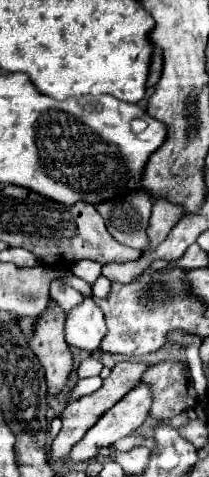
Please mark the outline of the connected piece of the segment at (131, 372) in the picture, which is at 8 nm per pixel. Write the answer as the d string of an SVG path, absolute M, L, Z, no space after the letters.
M121 361L117 363L113 369L111 369L111 375L103 381L103 387L91 395L85 395L85 397L79 397L75 401L71 401L65 411L61 413L61 421L63 421L63 427L59 431L59 435L53 439L53 445L51 445L51 459L57 461L57 459L65 459L69 455L69 451L73 449L73 445L77 441L81 441L81 437L99 421L99 417L109 411L117 401L121 401L143 377L143 373L149 369L149 363L133 363L133 361Z

